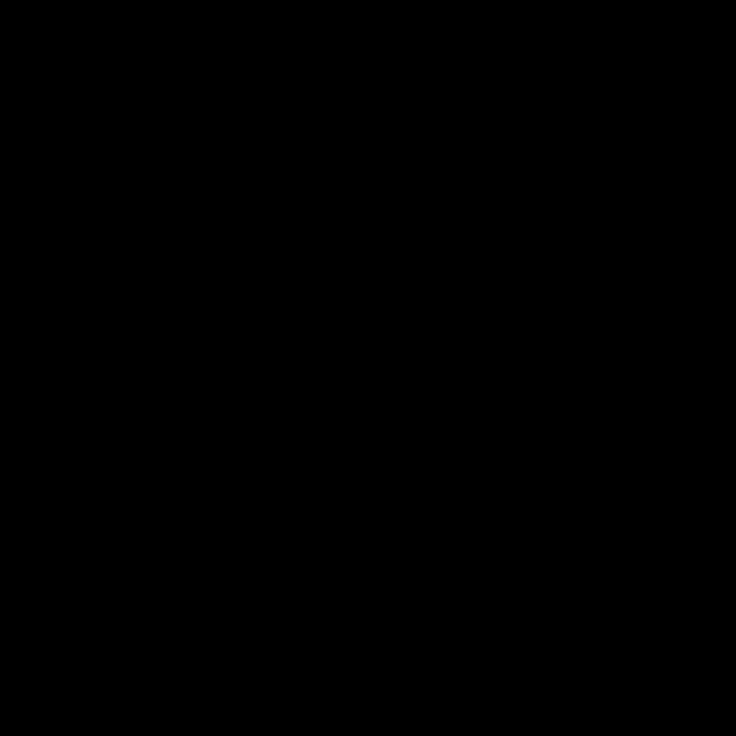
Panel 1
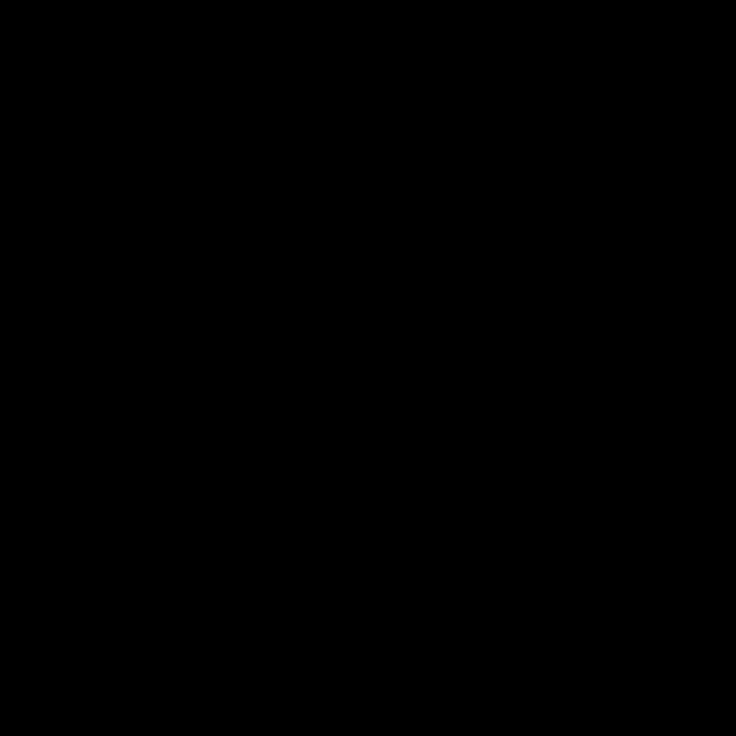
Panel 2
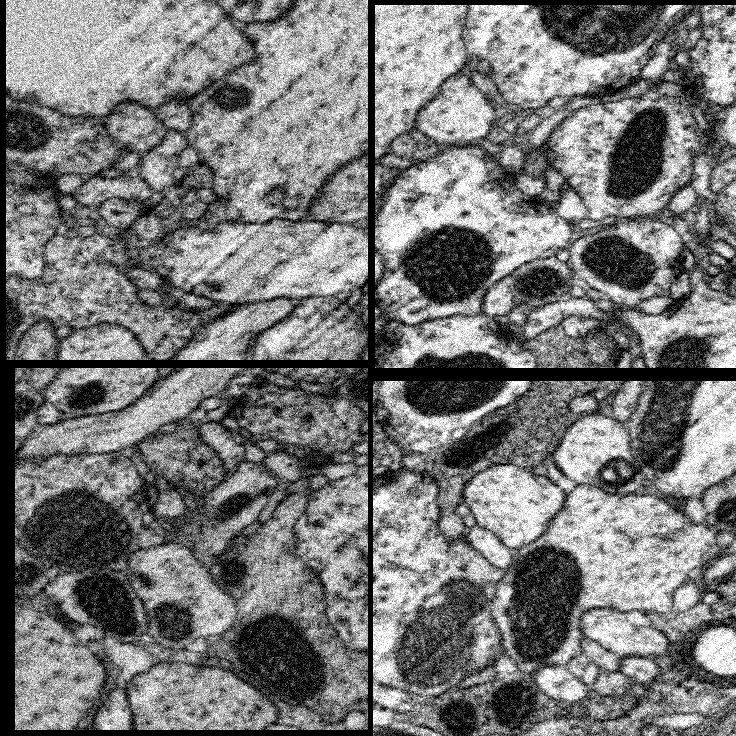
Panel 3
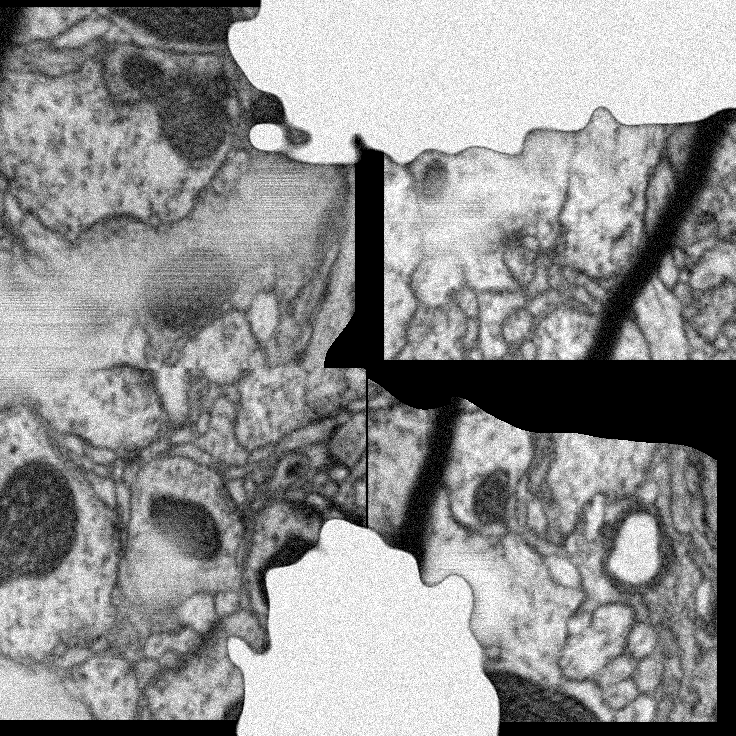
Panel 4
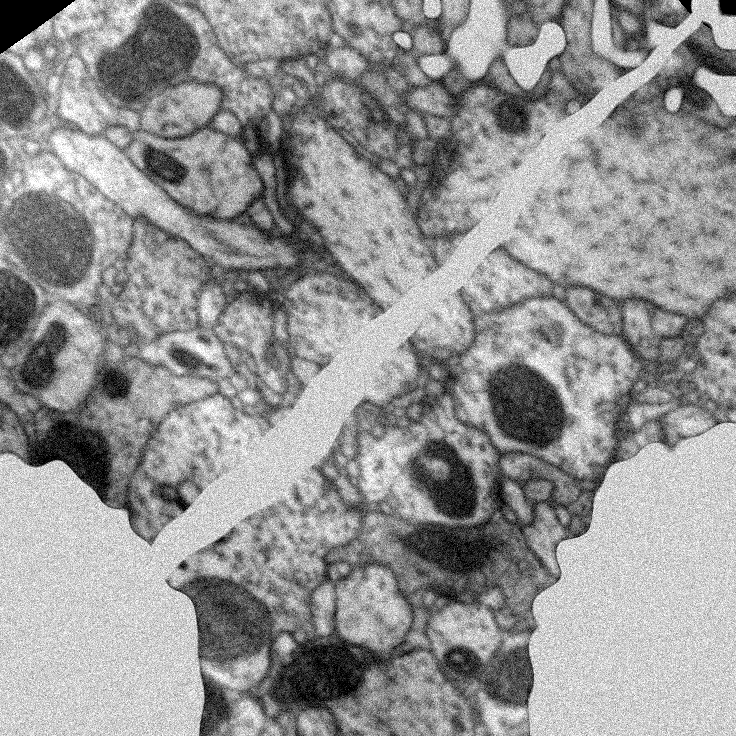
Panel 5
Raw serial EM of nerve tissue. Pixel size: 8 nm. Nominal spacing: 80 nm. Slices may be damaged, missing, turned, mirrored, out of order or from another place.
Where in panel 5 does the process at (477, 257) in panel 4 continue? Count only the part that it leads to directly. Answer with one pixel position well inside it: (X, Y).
(435, 100)

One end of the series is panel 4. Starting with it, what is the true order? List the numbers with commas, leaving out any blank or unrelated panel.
4, 3, 5

